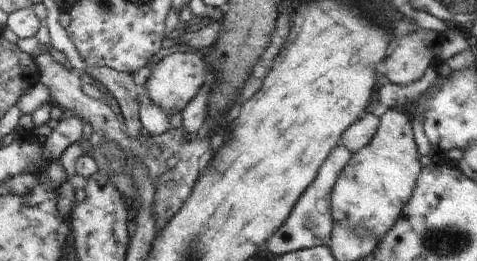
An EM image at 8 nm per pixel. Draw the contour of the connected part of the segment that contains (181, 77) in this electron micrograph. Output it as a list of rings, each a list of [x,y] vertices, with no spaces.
[[[175,52],[163,57],[151,69],[151,75],[146,81],[146,95],[154,105],[164,109],[168,115],[180,113],[188,103],[198,95],[200,87],[204,85],[208,73],[205,57],[195,52]]]

